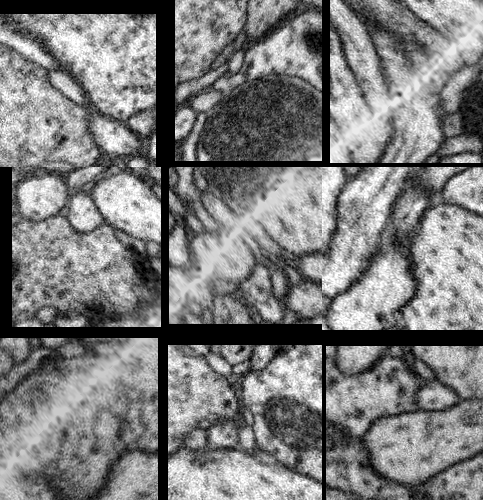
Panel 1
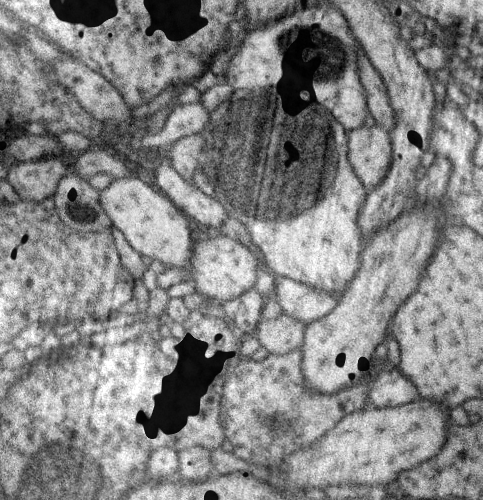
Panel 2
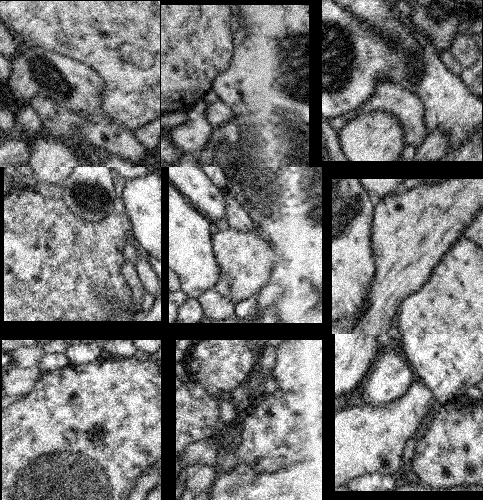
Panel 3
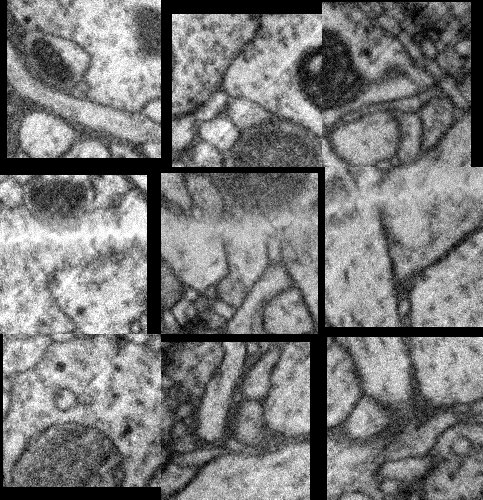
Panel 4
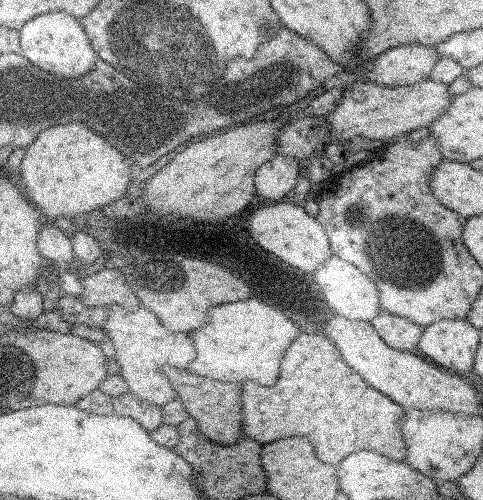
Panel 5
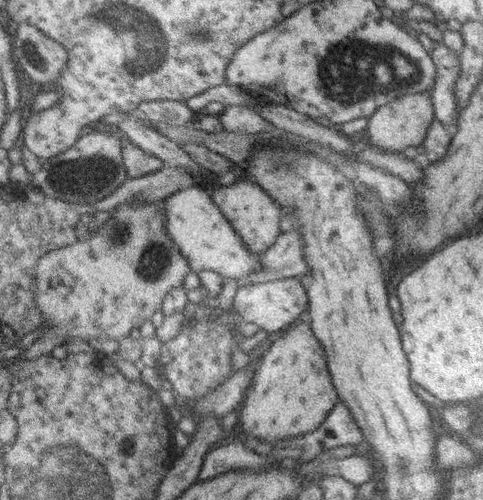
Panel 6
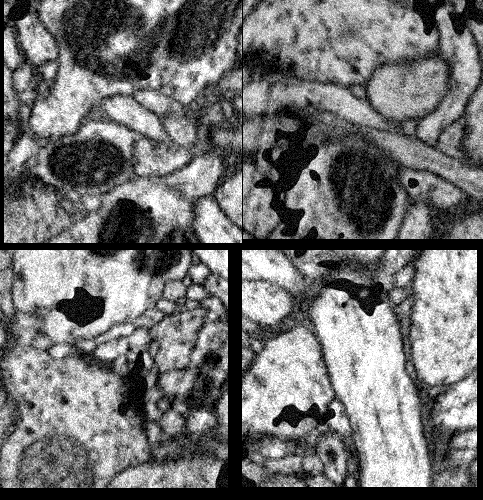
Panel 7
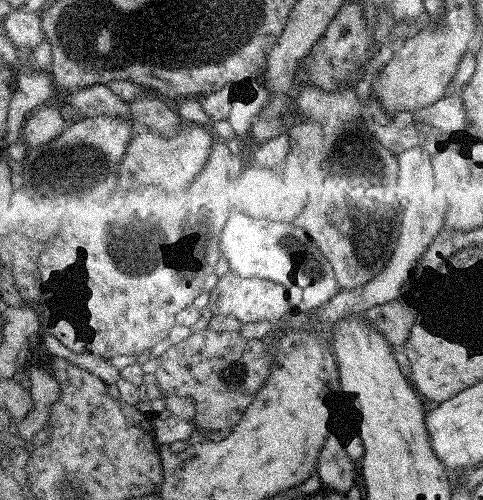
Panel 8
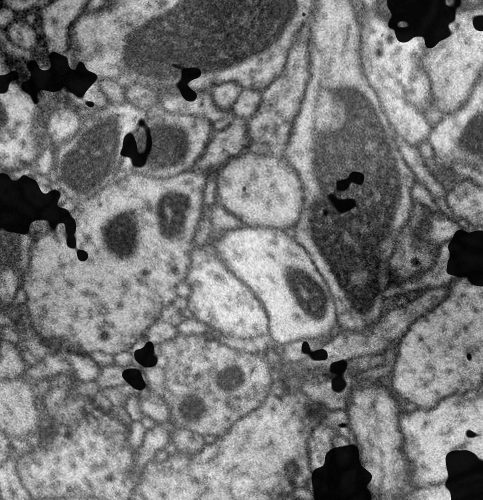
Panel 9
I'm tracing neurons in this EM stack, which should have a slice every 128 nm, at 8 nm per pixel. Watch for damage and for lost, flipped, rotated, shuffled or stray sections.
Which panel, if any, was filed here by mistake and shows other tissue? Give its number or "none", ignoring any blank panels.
5

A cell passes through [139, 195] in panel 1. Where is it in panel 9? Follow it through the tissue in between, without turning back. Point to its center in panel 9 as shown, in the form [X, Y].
[280, 272]

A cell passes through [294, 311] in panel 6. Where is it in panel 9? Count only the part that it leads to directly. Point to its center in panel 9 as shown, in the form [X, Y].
[220, 299]

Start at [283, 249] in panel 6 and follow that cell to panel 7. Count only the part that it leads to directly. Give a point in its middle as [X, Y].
[340, 210]

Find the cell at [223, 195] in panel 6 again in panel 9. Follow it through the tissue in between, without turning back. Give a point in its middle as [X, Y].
[260, 190]

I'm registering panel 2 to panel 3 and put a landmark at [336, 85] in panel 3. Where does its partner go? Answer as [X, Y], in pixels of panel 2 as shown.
[344, 92]

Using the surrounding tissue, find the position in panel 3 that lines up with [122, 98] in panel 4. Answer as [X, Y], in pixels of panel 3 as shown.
[128, 114]

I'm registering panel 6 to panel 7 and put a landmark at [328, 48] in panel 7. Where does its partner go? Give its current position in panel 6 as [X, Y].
[339, 86]

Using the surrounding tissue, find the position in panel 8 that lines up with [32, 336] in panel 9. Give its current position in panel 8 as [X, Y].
[59, 343]

